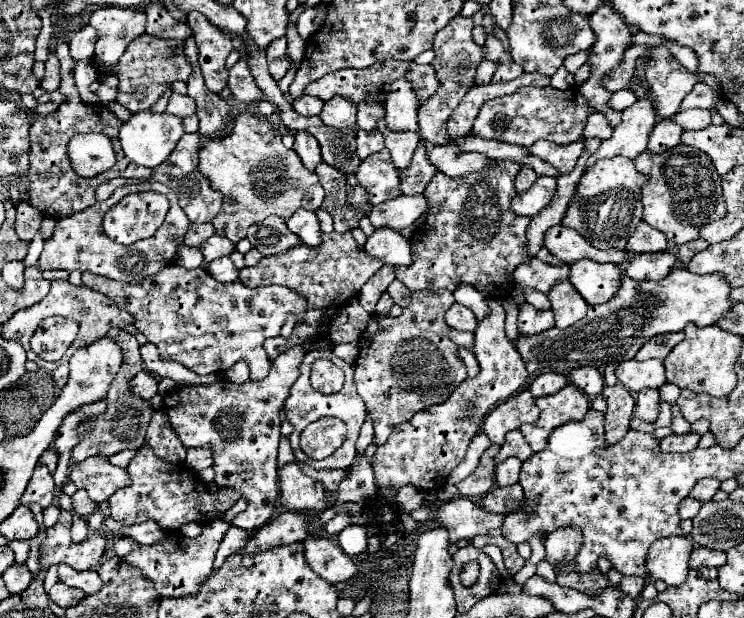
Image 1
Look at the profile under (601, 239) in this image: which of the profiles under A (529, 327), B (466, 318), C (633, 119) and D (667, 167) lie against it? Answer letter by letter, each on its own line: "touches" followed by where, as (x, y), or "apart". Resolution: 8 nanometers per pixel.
A: apart
B: apart
C: touches (612, 157)
D: touches (641, 187)

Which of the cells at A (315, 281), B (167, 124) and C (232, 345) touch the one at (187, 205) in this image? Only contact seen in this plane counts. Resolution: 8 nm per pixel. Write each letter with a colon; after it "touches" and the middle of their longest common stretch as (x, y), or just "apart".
A: apart
B: touches (171, 153)
C: apart

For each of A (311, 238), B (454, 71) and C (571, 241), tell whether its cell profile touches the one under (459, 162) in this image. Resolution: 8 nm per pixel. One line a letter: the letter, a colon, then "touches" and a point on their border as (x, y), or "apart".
A: apart
B: touches (435, 141)
C: apart

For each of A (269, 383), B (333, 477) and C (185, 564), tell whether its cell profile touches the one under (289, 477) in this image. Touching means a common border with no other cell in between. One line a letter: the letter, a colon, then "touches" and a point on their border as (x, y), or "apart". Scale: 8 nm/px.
A: touches (278, 486)
B: touches (314, 479)
C: apart

